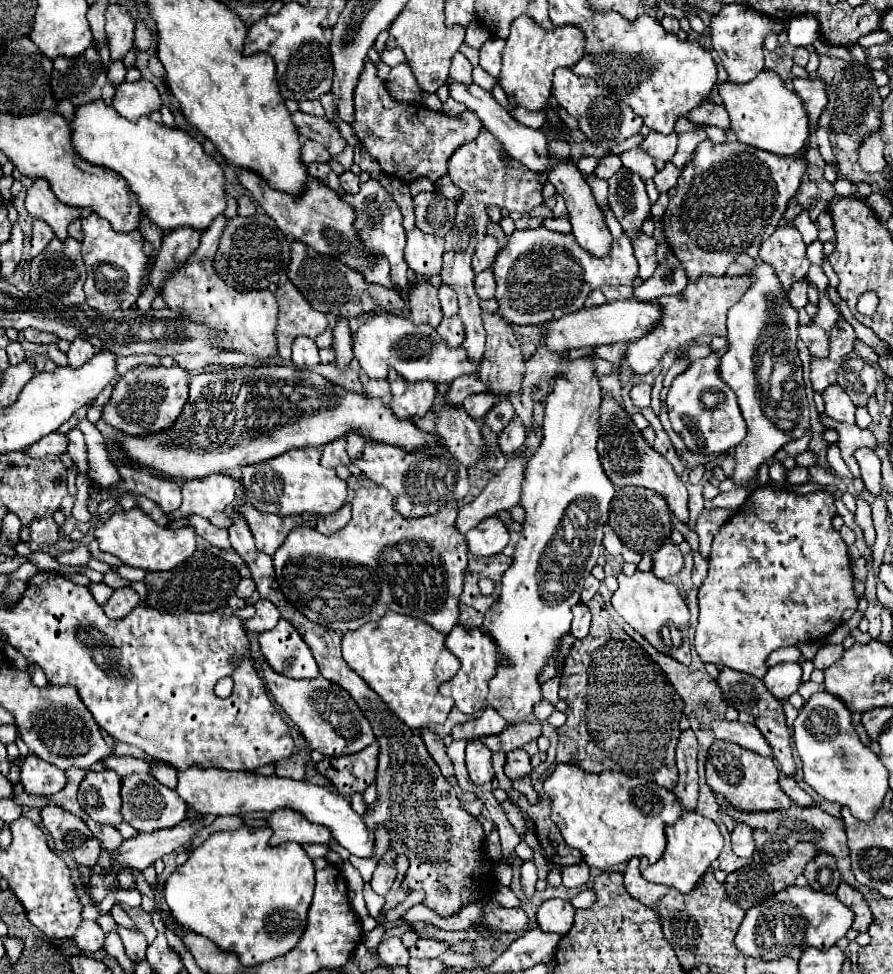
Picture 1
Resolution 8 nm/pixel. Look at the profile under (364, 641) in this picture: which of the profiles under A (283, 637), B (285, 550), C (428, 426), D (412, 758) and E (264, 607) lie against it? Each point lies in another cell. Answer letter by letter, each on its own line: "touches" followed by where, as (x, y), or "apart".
A: apart
B: touches (400, 614)
C: apart
D: touches (372, 689)
E: apart

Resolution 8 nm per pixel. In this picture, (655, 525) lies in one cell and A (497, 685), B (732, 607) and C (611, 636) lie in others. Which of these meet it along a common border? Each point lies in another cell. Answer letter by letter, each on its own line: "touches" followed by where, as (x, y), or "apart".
A: touches (609, 506)
B: apart
C: apart

